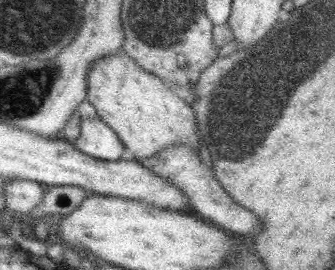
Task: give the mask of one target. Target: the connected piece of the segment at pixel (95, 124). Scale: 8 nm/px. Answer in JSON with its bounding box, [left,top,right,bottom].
[74,118,128,160]

